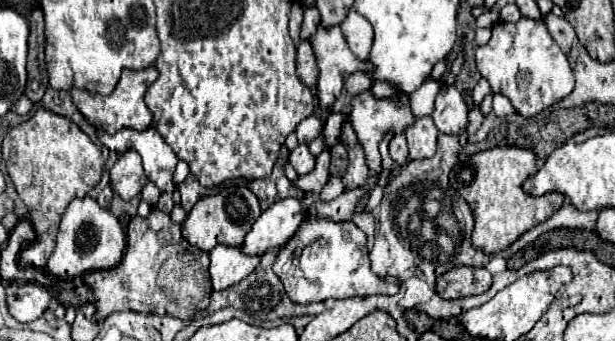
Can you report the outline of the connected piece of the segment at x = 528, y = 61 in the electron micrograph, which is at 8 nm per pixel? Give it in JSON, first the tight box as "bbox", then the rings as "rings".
{"bbox":[477,18,575,116],"rings":[[[521,18],[515,24],[497,22],[491,32],[491,40],[477,48],[477,70],[491,82],[493,92],[499,92],[511,100],[513,108],[521,116],[535,116],[537,112],[557,104],[571,94],[575,86],[571,66],[567,56],[547,32],[543,18]]]}

